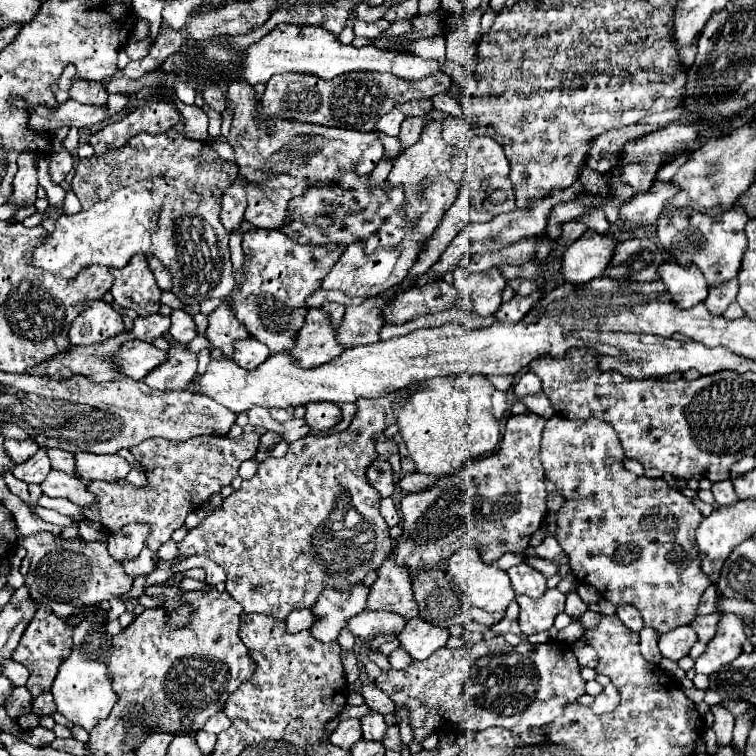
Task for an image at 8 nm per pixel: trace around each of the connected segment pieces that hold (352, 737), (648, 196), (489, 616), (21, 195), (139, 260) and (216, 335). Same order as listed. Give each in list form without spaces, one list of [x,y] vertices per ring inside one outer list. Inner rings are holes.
[[[340,719],[338,727],[330,735],[330,743],[350,751],[350,747],[362,739],[362,729],[360,729],[360,719]]]
[[[654,181],[654,185],[640,195],[634,195],[628,203],[620,207],[620,223],[632,225],[632,227],[642,227],[642,225],[652,225],[662,211],[664,203],[676,193],[676,187],[670,183],[660,183]]]
[[[472,607],[472,619],[476,619],[478,623],[484,623],[484,625],[494,625],[494,623],[498,623],[502,617],[504,617],[504,611],[498,611],[498,613],[488,613],[488,611],[482,611],[482,609],[478,609],[478,607]]]
[[[24,151],[18,155],[18,171],[14,177],[14,193],[10,203],[20,201],[22,205],[30,205],[36,201],[36,187],[38,187],[36,160],[38,156],[32,151]]]
[[[134,255],[124,269],[110,269],[114,277],[112,299],[126,309],[134,309],[140,317],[158,313],[160,287],[146,265],[144,255]]]
[[[222,301],[222,305],[212,311],[212,315],[208,317],[206,335],[212,347],[218,347],[228,359],[234,355],[234,341],[250,337],[248,329],[244,329],[244,325],[234,317],[230,301]]]

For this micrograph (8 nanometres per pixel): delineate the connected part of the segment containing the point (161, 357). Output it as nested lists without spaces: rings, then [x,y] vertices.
[[[128,341],[120,355],[116,355],[116,365],[120,365],[120,373],[130,379],[144,379],[152,369],[166,361],[168,351],[162,351],[146,341]]]

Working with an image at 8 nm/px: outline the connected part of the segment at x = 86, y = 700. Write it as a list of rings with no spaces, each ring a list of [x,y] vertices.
[[[82,621],[74,629],[74,645],[72,653],[62,661],[58,675],[52,683],[54,703],[58,713],[62,713],[68,721],[82,725],[90,731],[100,719],[104,719],[116,703],[116,693],[110,687],[110,671],[106,669],[106,657],[110,657],[110,649],[114,635],[106,631],[106,625],[94,625],[94,621]]]

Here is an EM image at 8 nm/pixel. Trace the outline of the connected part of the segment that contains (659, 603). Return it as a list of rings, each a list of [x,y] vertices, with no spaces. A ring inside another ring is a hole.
[[[554,415],[546,421],[546,427],[544,427],[544,433],[542,433],[542,465],[546,469],[546,477],[550,481],[554,481],[554,485],[558,487],[558,493],[566,499],[566,505],[558,511],[558,543],[562,545],[564,553],[568,555],[570,559],[570,567],[576,575],[576,579],[580,583],[588,583],[588,585],[594,585],[600,595],[604,599],[608,599],[610,603],[614,605],[620,605],[620,603],[628,603],[632,607],[636,607],[644,619],[644,625],[648,627],[654,627],[656,631],[660,633],[668,633],[680,625],[688,625],[694,617],[696,617],[696,609],[698,609],[698,603],[700,603],[700,597],[702,593],[706,591],[706,587],[712,585],[710,577],[706,573],[702,573],[700,569],[700,551],[698,551],[698,545],[696,545],[696,529],[702,521],[702,513],[694,507],[694,503],[684,497],[680,491],[668,487],[668,483],[664,479],[648,479],[648,477],[638,477],[630,471],[626,471],[622,467],[622,461],[624,461],[624,455],[622,455],[622,445],[618,441],[618,435],[614,433],[614,429],[610,425],[606,425],[606,421],[598,421],[598,419],[590,419],[590,421],[572,421],[572,419],[566,419],[562,415]]]

